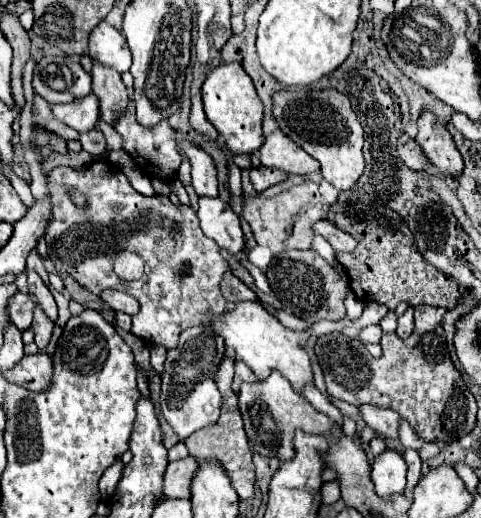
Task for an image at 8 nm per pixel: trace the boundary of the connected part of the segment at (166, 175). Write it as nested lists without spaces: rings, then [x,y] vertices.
[[[129,100],[127,108],[115,120],[115,130],[121,134],[123,150],[129,154],[129,158],[133,160],[133,164],[137,168],[141,168],[143,172],[147,172],[149,176],[159,178],[159,180],[177,178],[177,170],[181,166],[181,154],[177,152],[177,146],[175,146],[175,128],[171,128],[167,120],[163,120],[161,124],[157,124],[153,128],[141,126],[135,120],[135,104],[133,104],[133,100]]]

